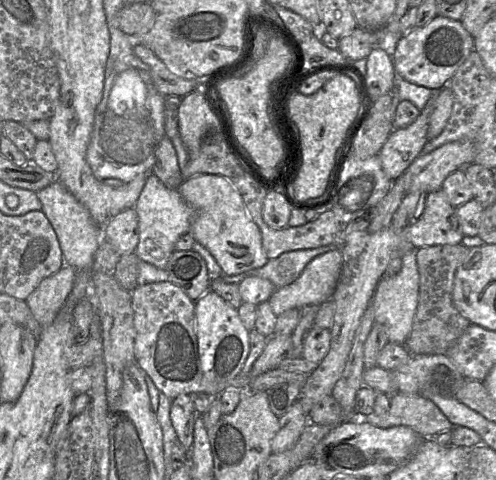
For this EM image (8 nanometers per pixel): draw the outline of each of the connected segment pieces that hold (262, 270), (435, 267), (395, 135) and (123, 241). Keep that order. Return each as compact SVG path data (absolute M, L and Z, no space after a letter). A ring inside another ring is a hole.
M326 245L318 248L285 252L274 259L269 259L260 268L237 275L224 274L221 279L227 283L239 284L247 276L258 276L270 280L278 289L293 283L301 275L307 264L315 257L333 249L337 248L332 245Z
M461 243L424 246L416 250L419 273L418 303L412 329L405 342L405 347L413 356L446 355L449 347L471 324L458 311L452 301L455 272L468 251L469 248Z
M439 90L432 91L416 120L405 128L393 129L378 154L381 167L391 181L402 176L423 152L423 147L428 141L429 120L439 93Z
M134 207L127 208L109 220L102 228L103 240L110 242L121 254L135 252L139 242L138 214Z

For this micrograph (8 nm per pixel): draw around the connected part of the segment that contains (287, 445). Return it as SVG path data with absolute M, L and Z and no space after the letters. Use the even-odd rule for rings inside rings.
M298 399L279 419L279 429L271 444L272 454L278 454L291 449L308 423L308 417L304 413Z

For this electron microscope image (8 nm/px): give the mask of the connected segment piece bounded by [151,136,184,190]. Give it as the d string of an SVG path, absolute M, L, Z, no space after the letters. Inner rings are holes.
M166 136L162 138L158 145L156 160L151 172L170 190L177 190L184 181L172 141Z

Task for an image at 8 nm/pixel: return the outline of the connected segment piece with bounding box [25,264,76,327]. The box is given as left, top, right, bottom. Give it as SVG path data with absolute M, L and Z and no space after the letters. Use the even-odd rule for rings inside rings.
M64 264L56 273L44 278L25 300L42 327L51 324L64 306L75 276L76 270Z

